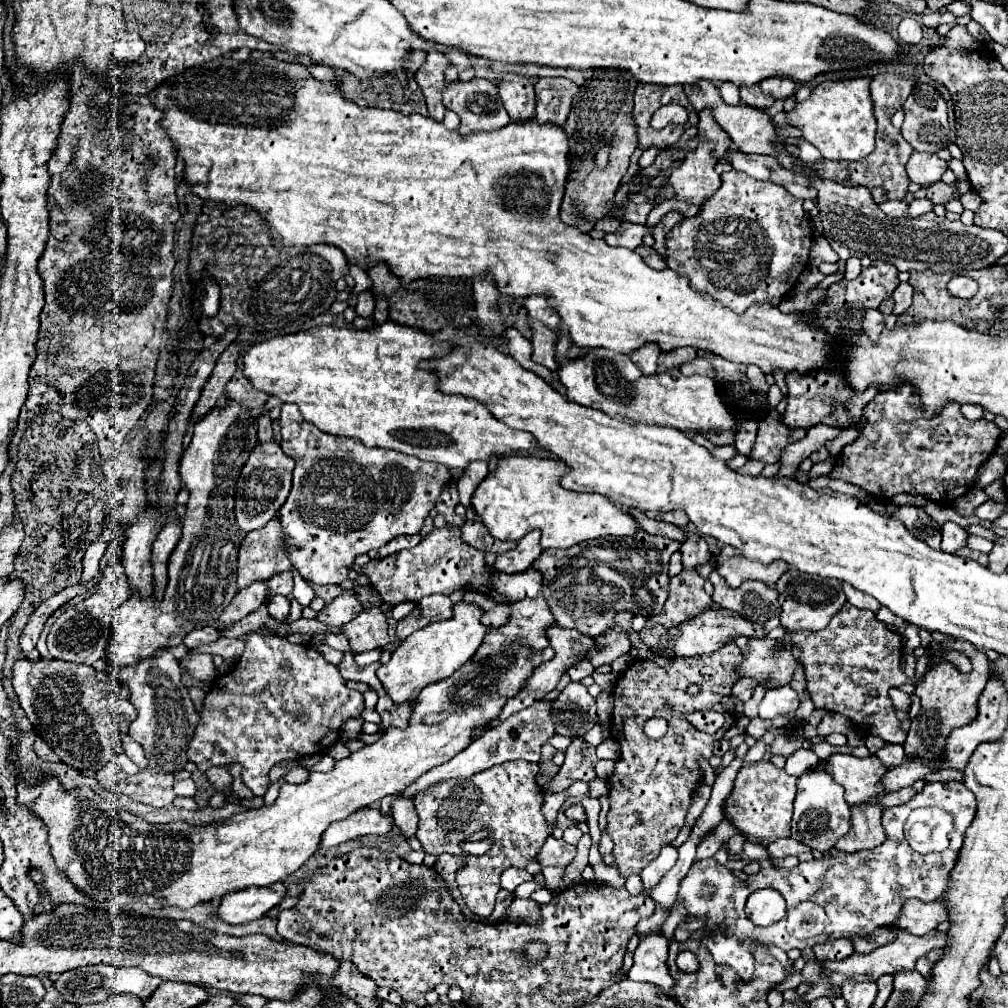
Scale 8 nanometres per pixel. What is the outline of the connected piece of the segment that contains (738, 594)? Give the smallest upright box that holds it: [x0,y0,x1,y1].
[708,570,780,624]

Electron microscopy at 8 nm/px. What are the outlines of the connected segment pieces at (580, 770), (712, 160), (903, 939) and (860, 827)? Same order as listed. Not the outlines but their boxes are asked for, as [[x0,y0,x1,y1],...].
[[536,738,598,792],[654,108,732,206],[824,932,946,1000],[836,802,884,852]]

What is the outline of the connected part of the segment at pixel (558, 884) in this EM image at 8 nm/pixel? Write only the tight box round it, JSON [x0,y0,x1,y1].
[542,867,566,892]

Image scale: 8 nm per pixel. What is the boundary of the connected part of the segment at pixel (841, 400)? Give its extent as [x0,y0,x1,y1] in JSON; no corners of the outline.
[782,370,878,430]

